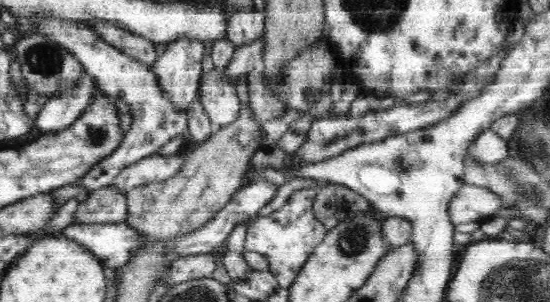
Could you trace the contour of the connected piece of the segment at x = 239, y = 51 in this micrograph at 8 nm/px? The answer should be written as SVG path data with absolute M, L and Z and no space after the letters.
M264 38L236 47L230 64L224 68L224 75L228 78L229 83L235 85L241 74L247 74L252 69L258 69L264 49Z

